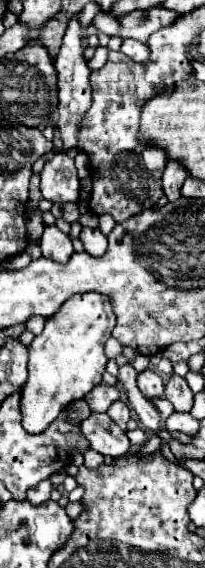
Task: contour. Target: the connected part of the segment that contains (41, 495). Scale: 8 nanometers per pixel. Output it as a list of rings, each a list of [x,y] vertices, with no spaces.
[[[42,480],[36,488],[28,490],[28,502],[30,504],[44,504],[46,500],[50,500],[50,490],[52,490],[52,482]]]

